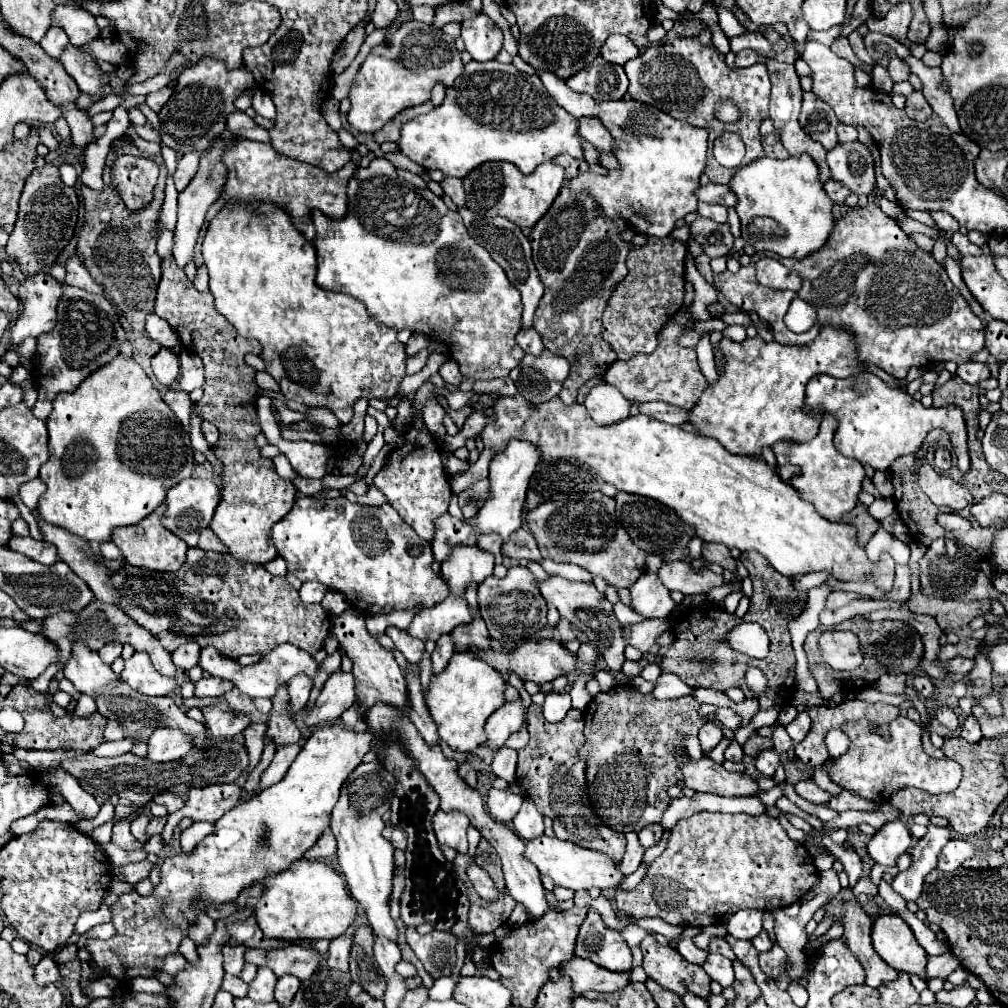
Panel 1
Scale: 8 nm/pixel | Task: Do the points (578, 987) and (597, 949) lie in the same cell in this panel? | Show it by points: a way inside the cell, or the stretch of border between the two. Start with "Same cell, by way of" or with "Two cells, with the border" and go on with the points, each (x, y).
Two cells, with the border (574, 956), (590, 959), (593, 963), (605, 967), (609, 971), (623, 972), (631, 970)

